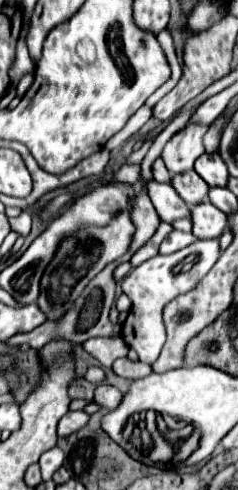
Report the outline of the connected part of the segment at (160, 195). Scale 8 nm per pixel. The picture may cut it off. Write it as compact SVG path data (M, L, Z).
M152 179L148 183L148 195L150 195L150 199L152 199L162 221L172 223L176 219L188 219L190 217L190 205L176 195L172 185L156 183Z

